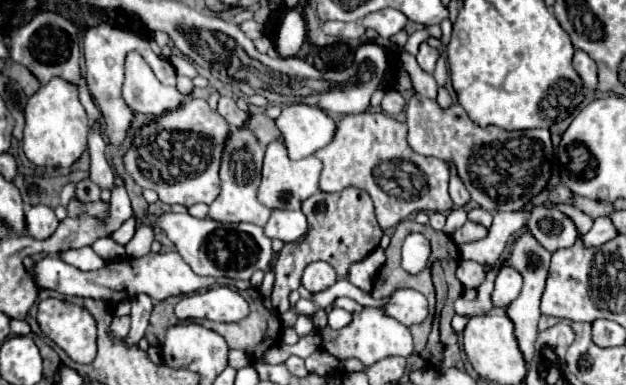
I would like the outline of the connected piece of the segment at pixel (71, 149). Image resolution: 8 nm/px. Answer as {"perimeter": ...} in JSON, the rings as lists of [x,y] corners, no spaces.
{"perimeter":[[[53,78],[47,86],[33,94],[25,108],[25,138],[23,152],[35,166],[69,168],[87,150],[89,120],[85,108],[79,102],[77,86],[61,78]]]}

